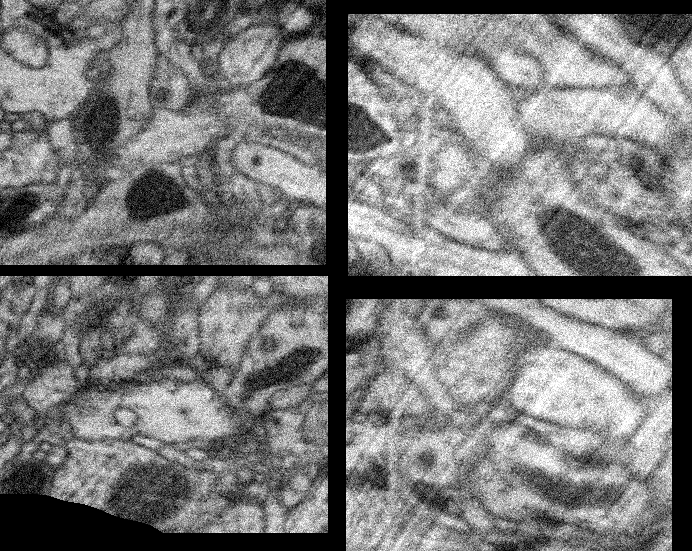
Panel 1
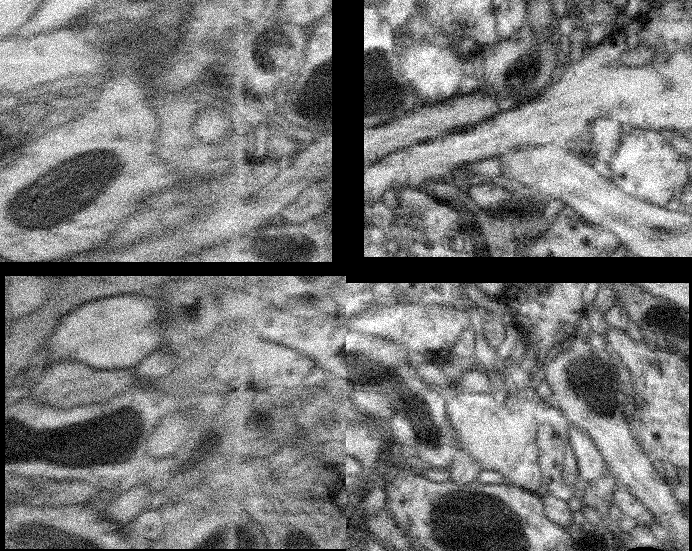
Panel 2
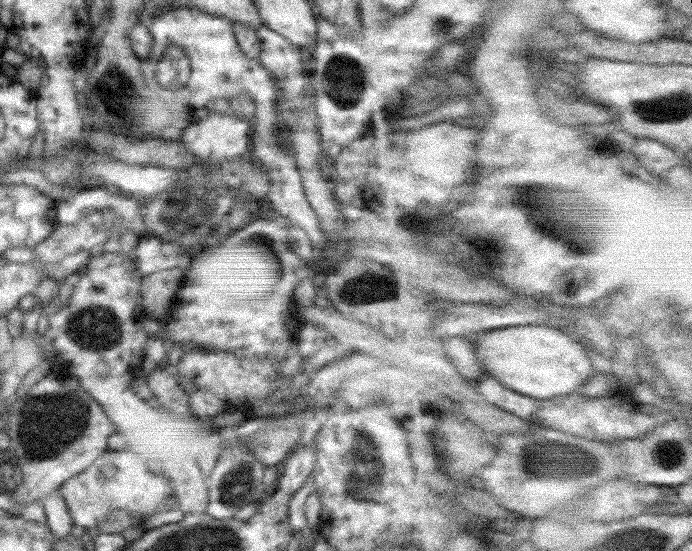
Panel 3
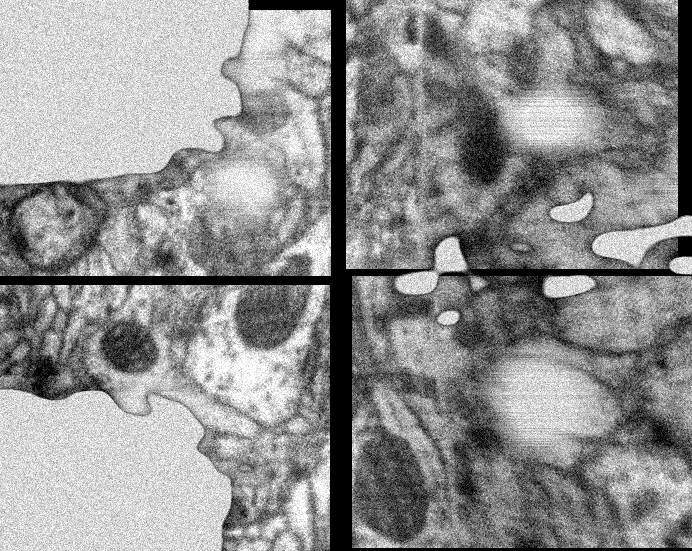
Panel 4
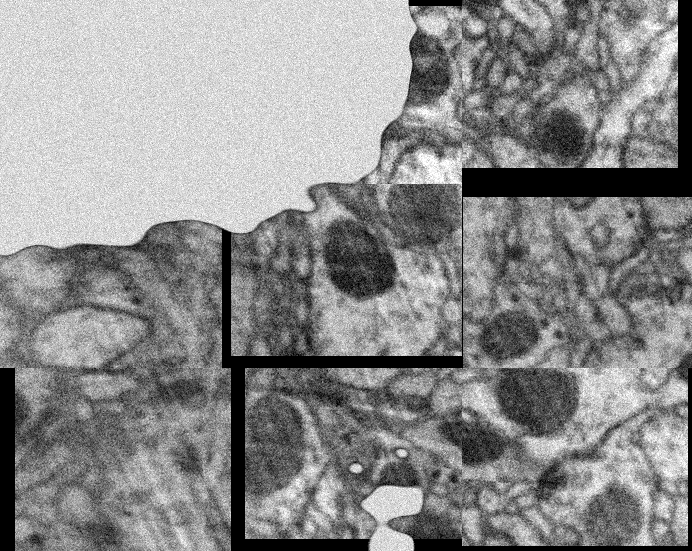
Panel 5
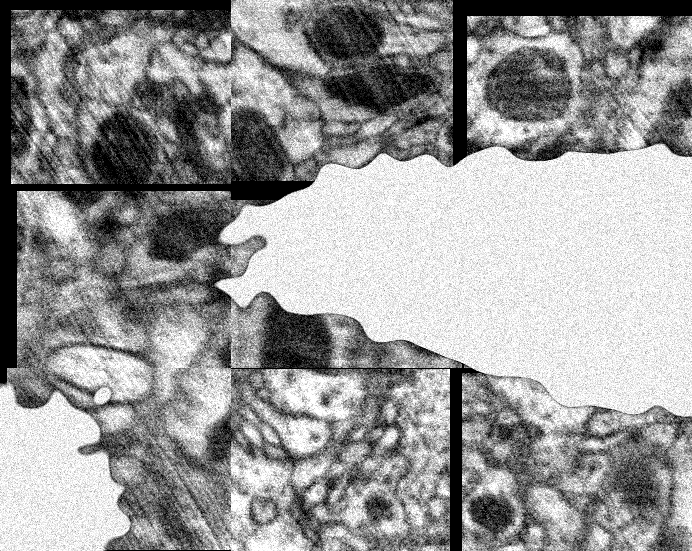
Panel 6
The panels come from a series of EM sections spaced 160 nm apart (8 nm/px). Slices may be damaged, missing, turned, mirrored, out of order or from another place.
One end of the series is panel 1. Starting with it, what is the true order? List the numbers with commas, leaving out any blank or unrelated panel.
1, 2, 3, 4, 5, 6

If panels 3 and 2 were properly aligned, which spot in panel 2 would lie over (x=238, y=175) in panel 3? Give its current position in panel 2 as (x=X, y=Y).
(x=419, y=131)

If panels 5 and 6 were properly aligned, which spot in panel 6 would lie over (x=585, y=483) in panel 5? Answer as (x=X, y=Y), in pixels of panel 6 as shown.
(x=279, y=115)

